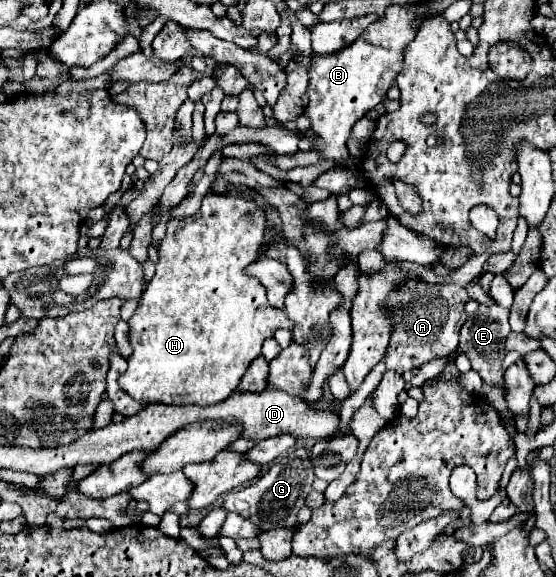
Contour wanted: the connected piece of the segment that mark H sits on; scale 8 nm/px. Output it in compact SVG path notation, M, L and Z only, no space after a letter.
M209 193L203 199L203 207L201 207L201 217L189 217L189 219L171 219L167 223L167 235L161 241L159 247L159 263L157 263L157 273L151 279L151 283L147 285L147 289L143 291L143 297L139 299L139 305L133 313L133 317L129 319L129 339L131 339L131 347L133 347L133 355L127 359L129 367L127 371L119 377L119 385L137 401L151 401L151 403L165 403L165 405L215 405L219 401L225 401L239 385L241 377L245 375L247 367L251 365L253 359L257 359L261 355L261 345L265 339L273 337L275 331L281 329L293 329L293 321L285 315L285 311L279 311L275 307L271 307L267 303L265 297L265 287L255 279L245 275L245 267L249 267L251 263L255 263L259 259L259 249L267 243L265 239L265 231L267 231L267 219L265 219L265 211L259 207L255 209L253 203L243 201L239 195L215 195Z

